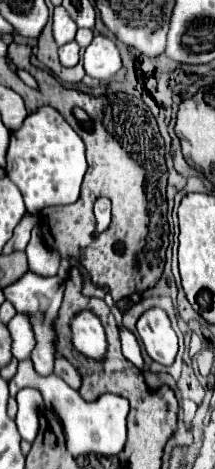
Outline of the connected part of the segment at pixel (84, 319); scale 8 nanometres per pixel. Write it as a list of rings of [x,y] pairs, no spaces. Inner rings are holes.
[[[82,311],[78,317],[74,317],[72,333],[74,333],[74,347],[80,353],[98,361],[104,357],[106,347],[108,347],[106,333],[100,319],[94,313]]]

